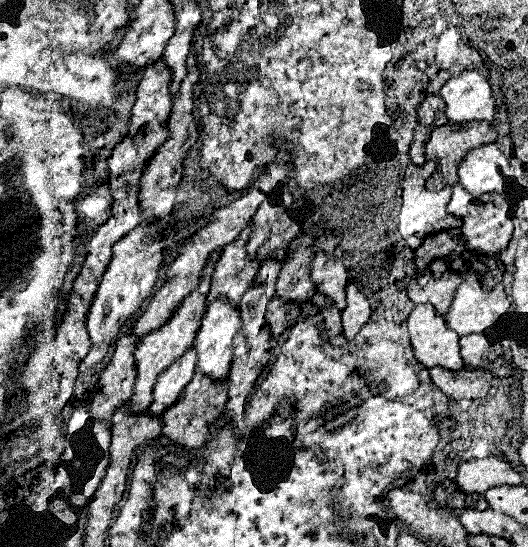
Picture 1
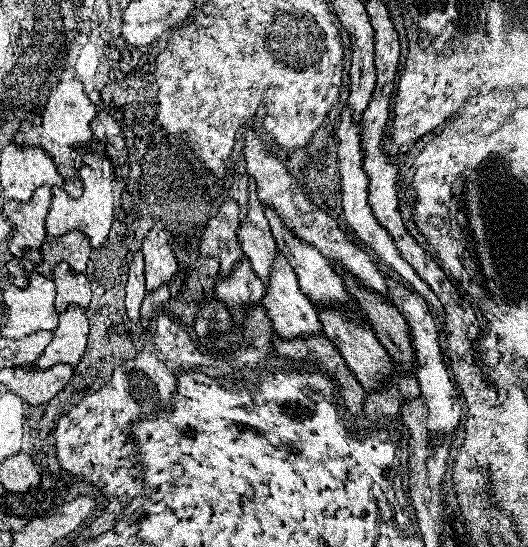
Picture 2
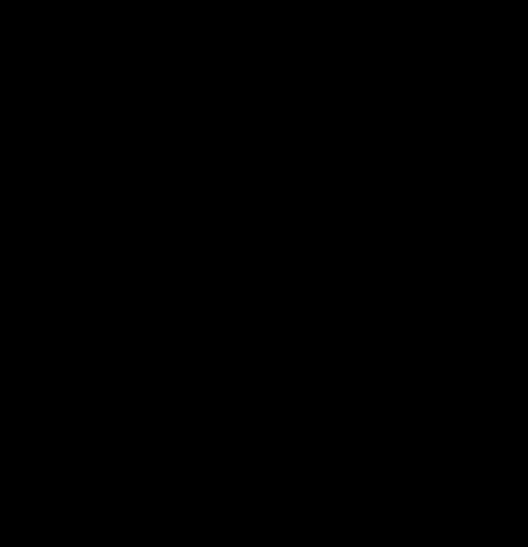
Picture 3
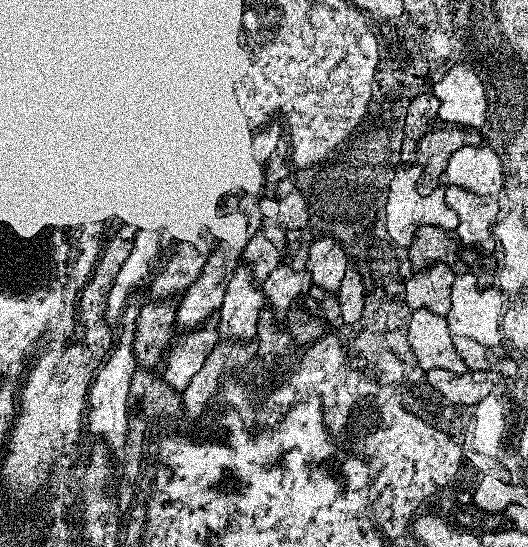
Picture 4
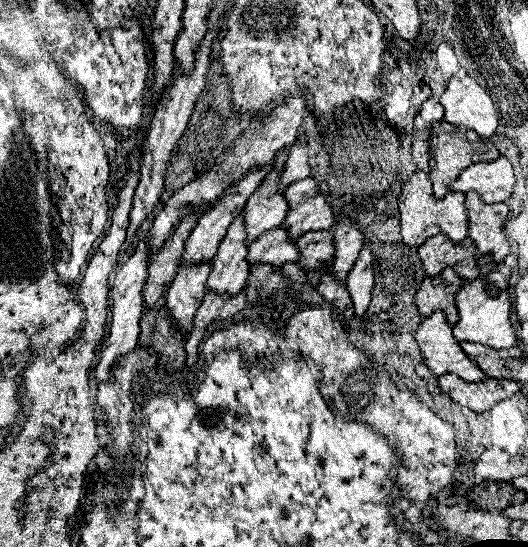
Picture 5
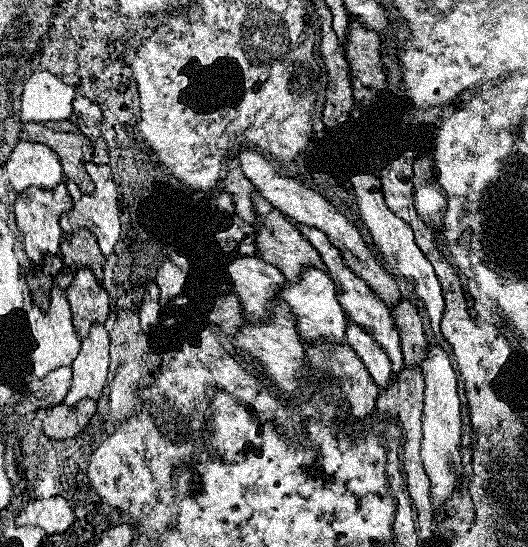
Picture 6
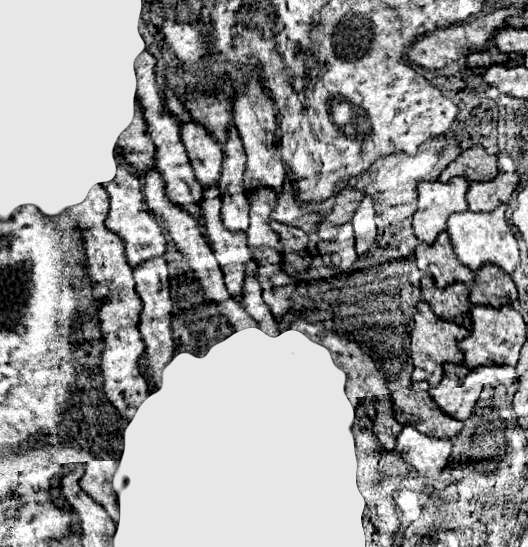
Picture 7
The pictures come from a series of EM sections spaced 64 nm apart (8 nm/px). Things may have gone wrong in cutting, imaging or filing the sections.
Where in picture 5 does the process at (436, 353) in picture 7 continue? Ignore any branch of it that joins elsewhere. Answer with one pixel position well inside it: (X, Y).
(422, 216)

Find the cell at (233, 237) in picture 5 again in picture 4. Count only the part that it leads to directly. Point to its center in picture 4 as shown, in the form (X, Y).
(242, 305)

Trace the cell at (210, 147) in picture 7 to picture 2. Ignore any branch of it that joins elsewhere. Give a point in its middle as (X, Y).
(367, 361)

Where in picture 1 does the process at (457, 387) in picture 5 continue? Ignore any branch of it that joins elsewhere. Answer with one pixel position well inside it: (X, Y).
(470, 383)

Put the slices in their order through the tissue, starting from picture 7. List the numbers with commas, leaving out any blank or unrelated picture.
7, 1, 6, 4, 2, 5

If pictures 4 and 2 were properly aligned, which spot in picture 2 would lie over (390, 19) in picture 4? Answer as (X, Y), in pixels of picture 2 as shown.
(141, 39)

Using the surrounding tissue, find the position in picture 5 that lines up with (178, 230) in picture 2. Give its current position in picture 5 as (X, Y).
(353, 210)

